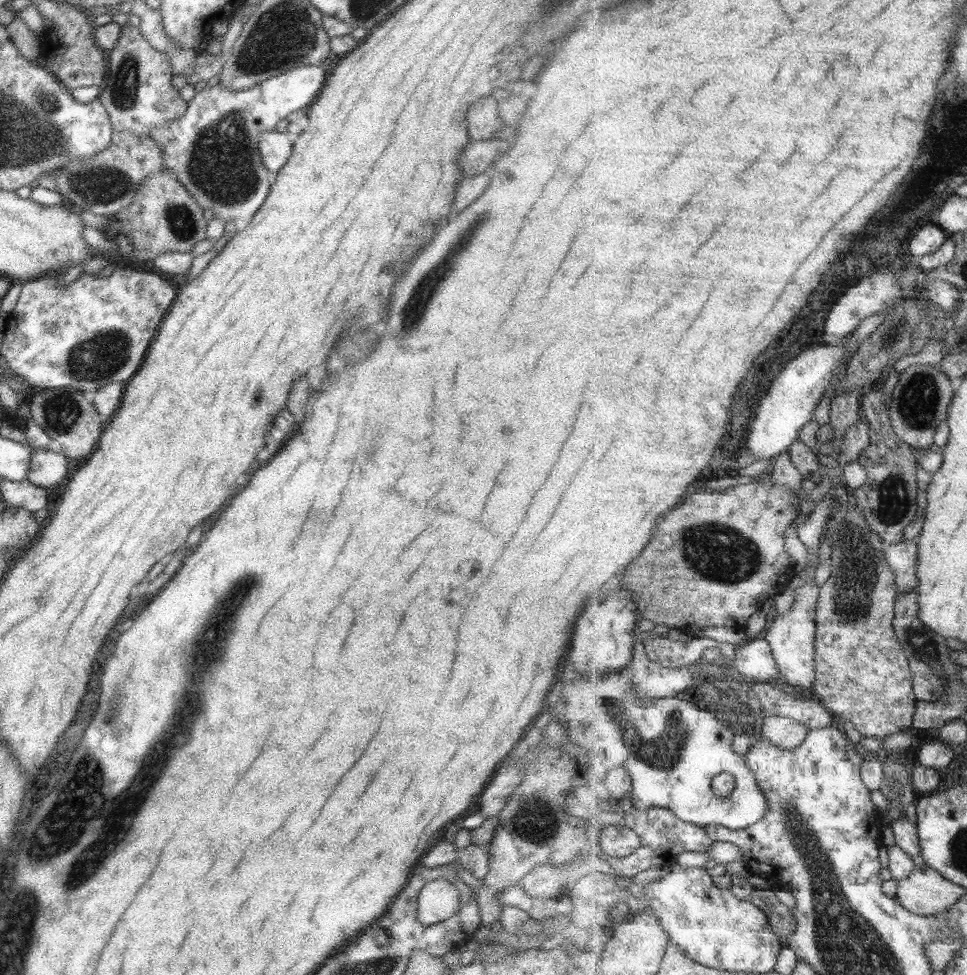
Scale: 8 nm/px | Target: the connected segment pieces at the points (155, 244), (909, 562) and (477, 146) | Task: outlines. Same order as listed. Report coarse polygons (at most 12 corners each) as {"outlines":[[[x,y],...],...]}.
{"outlines":[[[159,171],[102,217],[121,256],[190,253],[208,220]],[[919,537],[892,544],[886,557],[898,576],[898,598],[914,591]],[[503,140],[469,141],[457,159],[463,177],[488,173],[509,151]]]}

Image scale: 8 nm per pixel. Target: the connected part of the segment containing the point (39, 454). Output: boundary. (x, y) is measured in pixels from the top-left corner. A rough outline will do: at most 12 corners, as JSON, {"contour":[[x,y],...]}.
{"contour":[[32,448],[26,481],[39,488],[65,480],[63,453]]}

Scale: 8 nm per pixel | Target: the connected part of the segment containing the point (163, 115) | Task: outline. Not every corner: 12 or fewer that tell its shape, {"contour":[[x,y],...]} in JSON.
{"contour":[[138,27],[104,52],[111,128],[149,139],[183,116],[164,52]]}

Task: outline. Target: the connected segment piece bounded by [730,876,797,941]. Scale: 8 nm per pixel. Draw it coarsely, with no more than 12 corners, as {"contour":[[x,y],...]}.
{"contour":[[731,877],[730,889],[758,905],[785,941],[796,932],[797,919],[777,896],[742,877]]}

